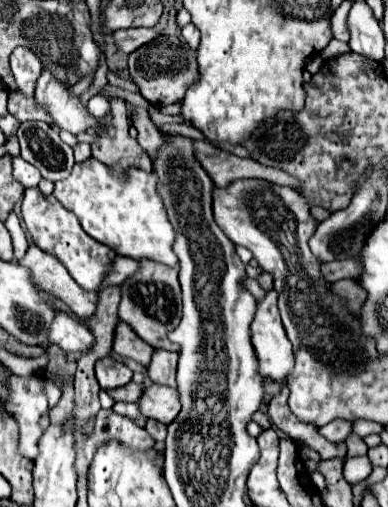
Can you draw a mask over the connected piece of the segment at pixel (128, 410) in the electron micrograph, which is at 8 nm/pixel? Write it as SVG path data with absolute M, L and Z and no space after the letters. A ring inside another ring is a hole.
M115 403L115 405L113 405L113 411L119 413L119 415L123 415L123 417L131 417L139 427L145 427L145 421L147 421L147 419L139 413L137 403Z

